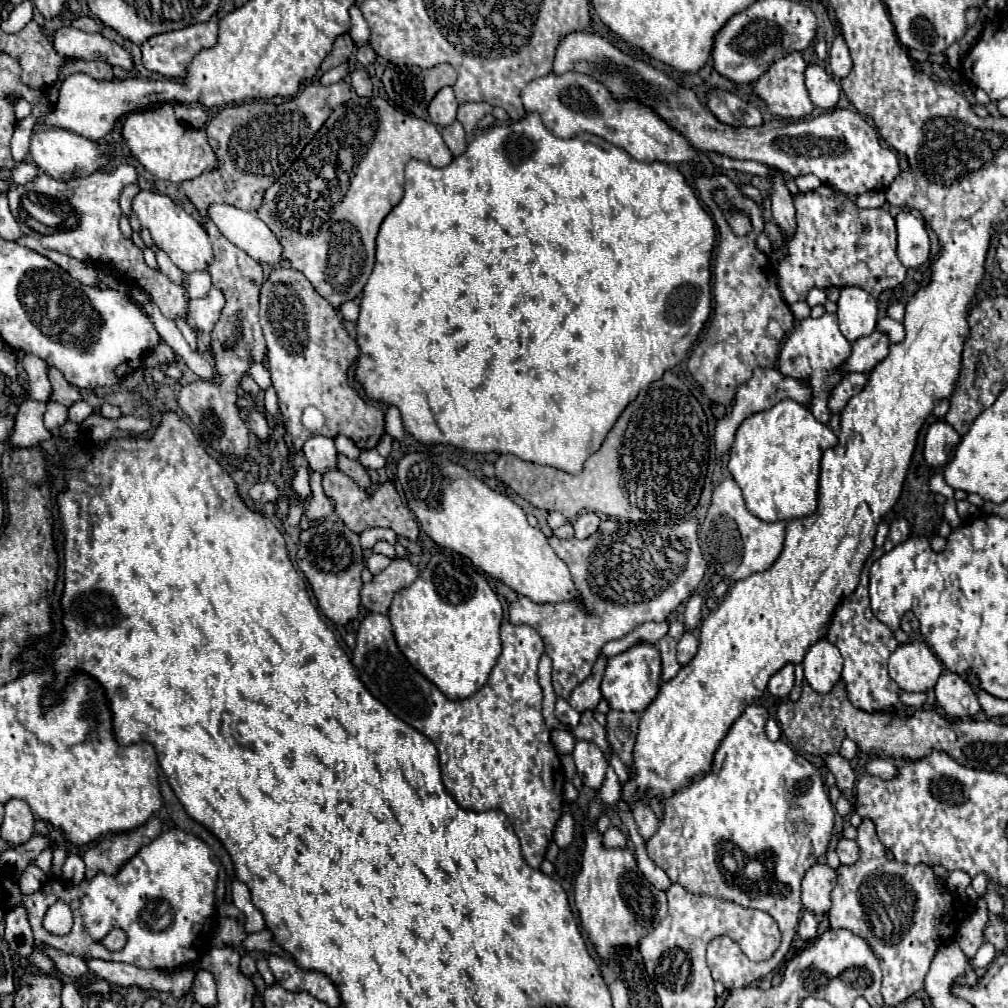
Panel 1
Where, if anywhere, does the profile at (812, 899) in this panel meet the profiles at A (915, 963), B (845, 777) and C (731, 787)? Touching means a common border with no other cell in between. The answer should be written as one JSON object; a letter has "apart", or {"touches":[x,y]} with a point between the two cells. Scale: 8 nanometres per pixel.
{"A":{"touches":[831,891]},"B":"apart","C":{"touches":[800,884]}}

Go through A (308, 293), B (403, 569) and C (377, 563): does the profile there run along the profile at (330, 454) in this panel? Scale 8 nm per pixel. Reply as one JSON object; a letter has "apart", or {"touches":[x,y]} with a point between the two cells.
{"A":{"touches":[325,435]},"B":"apart","C":"apart"}

